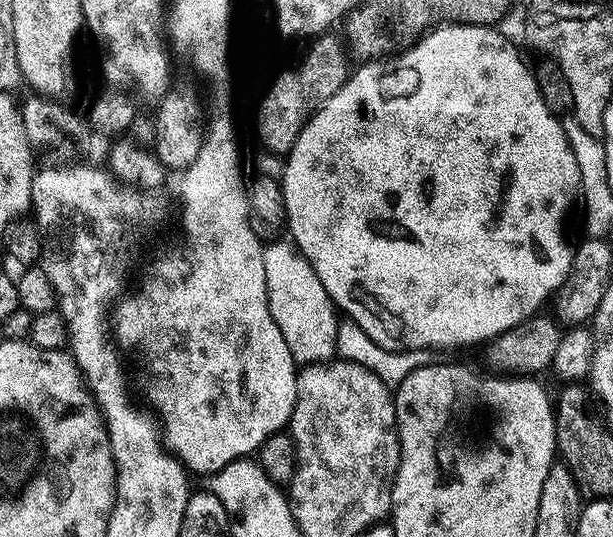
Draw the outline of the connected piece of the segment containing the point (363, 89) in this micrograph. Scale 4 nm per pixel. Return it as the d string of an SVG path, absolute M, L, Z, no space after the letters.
M445 24L437 28L432 28L413 47L406 48L404 52L398 53L393 59L384 63L382 65L384 68L380 72L380 61L368 60L360 63L358 65L359 69L356 72L354 69L348 75L347 81L308 120L307 125L301 130L297 142L292 146L291 151L286 153L281 177L283 201L285 202L285 210L287 211L286 231L288 233L291 231L292 237L290 236L290 239L293 241L295 247L298 248L300 254L311 263L313 270L317 274L317 278L321 278L321 286L325 286L325 290L329 294L329 298L335 303L336 309L346 319L357 322L357 326L361 326L361 330L365 330L365 334L369 334L369 338L373 338L373 342L377 342L377 346L385 346L392 350L402 350L404 348L436 350L435 348L459 348L462 344L481 343L480 345L482 345L484 342L490 342L495 337L500 336L505 330L509 330L513 326L520 324L523 320L528 320L529 317L536 315L542 309L539 307L547 299L548 303L558 293L563 283L567 281L567 275L571 272L573 248L570 243L567 245L567 240L563 237L563 219L566 218L567 211L571 208L571 203L574 200L576 203L577 197L581 192L577 158L573 158L573 150L565 138L565 130L563 129L560 117L556 113L551 112L549 106L545 106L545 102L541 98L541 90L535 81L534 71L529 67L529 64L527 68L526 62L519 57L518 50L501 33L495 31L499 30L482 24Z

